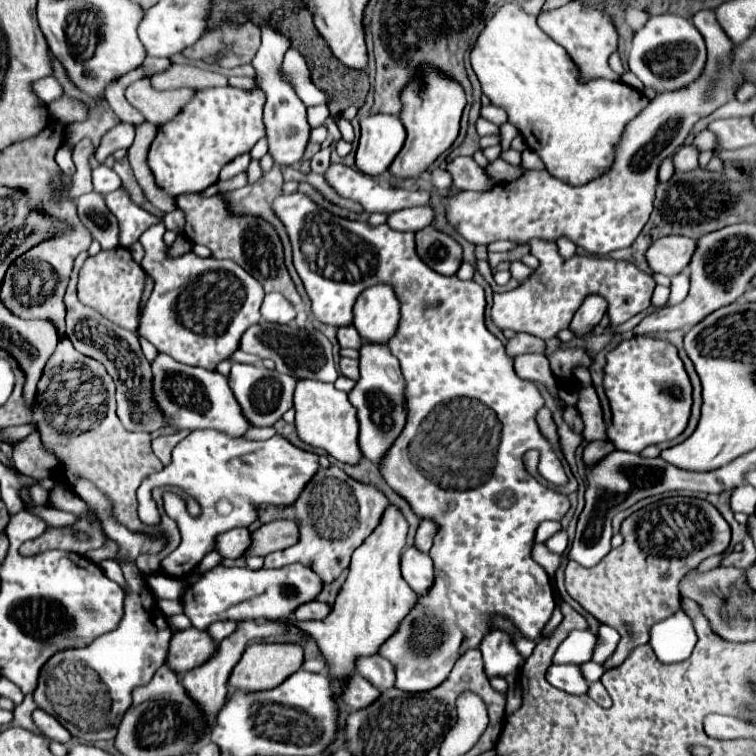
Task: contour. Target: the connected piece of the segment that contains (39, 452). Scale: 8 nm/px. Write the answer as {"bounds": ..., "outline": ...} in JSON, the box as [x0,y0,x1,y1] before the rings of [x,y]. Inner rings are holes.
{"bounds":[13,435,57,479],"outline":[[[37,435],[25,437],[13,445],[13,463],[21,473],[37,479],[47,477],[57,465],[55,457],[41,449],[41,441]]]}

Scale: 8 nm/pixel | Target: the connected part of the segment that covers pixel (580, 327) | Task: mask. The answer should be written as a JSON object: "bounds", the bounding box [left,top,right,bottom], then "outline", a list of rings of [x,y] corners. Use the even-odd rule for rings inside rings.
{"bounds":[571,293,607,335],"outline":[[[595,293],[589,295],[583,301],[583,305],[577,309],[571,321],[571,329],[575,331],[575,335],[587,335],[589,329],[601,321],[605,311],[607,311],[607,301],[601,295],[595,295]]]}

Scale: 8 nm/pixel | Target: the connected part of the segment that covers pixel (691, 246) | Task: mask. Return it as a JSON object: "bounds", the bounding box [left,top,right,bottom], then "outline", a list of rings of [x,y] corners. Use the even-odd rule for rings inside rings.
{"bounds":[647,235,695,277],"outline":[[[667,235],[657,239],[647,249],[647,265],[655,273],[673,277],[687,267],[687,261],[691,261],[693,251],[695,251],[695,239],[683,235]]]}

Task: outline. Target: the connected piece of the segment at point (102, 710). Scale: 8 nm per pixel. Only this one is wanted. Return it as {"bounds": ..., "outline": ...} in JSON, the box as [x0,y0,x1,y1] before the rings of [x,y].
{"bounds":[33,481,171,741],"outline":[[[79,481],[79,485],[75,485],[75,491],[83,497],[83,501],[87,501],[95,513],[103,519],[103,529],[109,535],[109,539],[113,539],[119,545],[119,555],[121,557],[121,569],[127,581],[127,591],[125,591],[125,615],[119,623],[119,627],[103,637],[97,637],[91,645],[81,647],[81,649],[63,649],[59,653],[55,653],[41,669],[39,673],[39,685],[33,693],[33,699],[37,703],[37,707],[41,707],[43,711],[51,713],[51,715],[63,715],[61,719],[57,719],[73,737],[83,739],[83,741],[99,741],[99,739],[113,739],[117,733],[117,725],[123,717],[123,713],[127,711],[127,707],[131,705],[131,691],[137,685],[147,685],[147,681],[151,681],[151,677],[155,675],[155,671],[165,663],[167,659],[167,647],[169,647],[169,639],[171,639],[171,627],[165,619],[163,613],[159,613],[157,609],[157,601],[151,593],[151,589],[147,587],[147,583],[143,581],[143,575],[139,571],[139,567],[135,565],[139,555],[157,555],[161,553],[167,545],[167,535],[151,535],[145,531],[131,531],[125,525],[119,525],[113,517],[111,517],[111,505],[109,499],[103,497],[103,493],[97,493],[97,489],[89,483],[89,481]]]}

